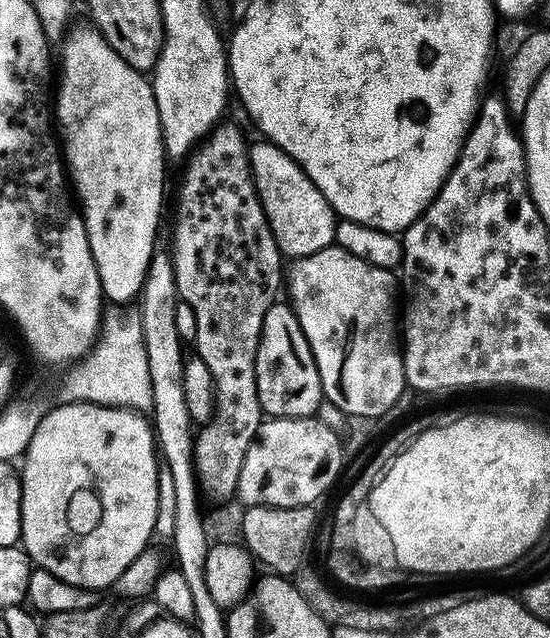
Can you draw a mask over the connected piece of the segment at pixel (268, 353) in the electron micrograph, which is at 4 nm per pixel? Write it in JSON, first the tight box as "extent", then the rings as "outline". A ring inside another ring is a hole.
{"extent":[255,301,324,419],"outline":[[[276,301],[265,313],[255,358],[259,403],[268,416],[281,419],[306,419],[314,416],[324,402],[321,377],[309,341],[286,302]]]}

